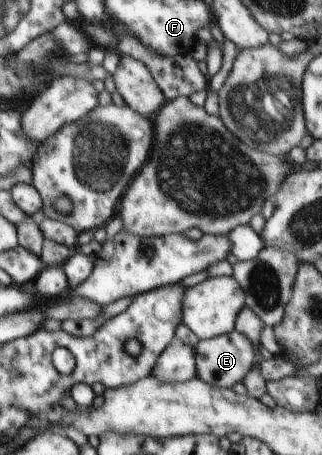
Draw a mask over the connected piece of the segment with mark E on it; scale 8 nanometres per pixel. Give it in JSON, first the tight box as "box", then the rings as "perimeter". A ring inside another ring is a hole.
{"box":[194,330,254,388],"perimeter":[[[237,330],[211,339],[200,340],[194,347],[197,377],[205,383],[220,388],[231,388],[235,383],[243,382],[254,366],[253,344]]]}

